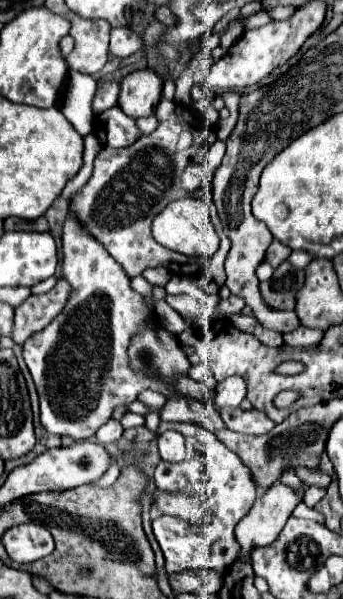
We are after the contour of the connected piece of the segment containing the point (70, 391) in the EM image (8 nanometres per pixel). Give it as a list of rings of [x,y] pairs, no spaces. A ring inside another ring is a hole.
[[[67,213],[63,223],[63,277],[71,283],[73,291],[65,309],[41,331],[33,333],[23,343],[23,359],[29,367],[29,373],[35,381],[39,401],[41,401],[41,425],[55,435],[69,435],[73,439],[89,439],[95,431],[111,419],[111,413],[117,405],[129,405],[137,399],[139,391],[153,389],[171,397],[171,389],[165,383],[135,373],[127,365],[127,345],[137,327],[145,321],[147,313],[143,307],[143,297],[129,287],[129,277],[123,273],[123,267],[87,233],[87,227],[81,227],[81,221],[75,213]]]

